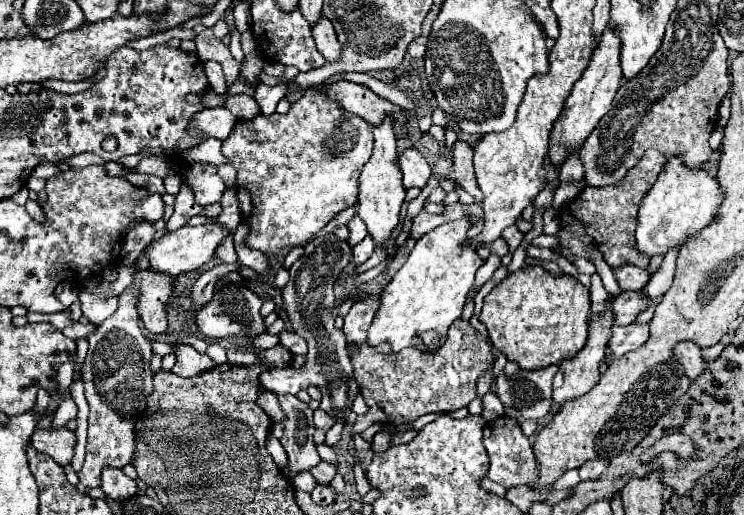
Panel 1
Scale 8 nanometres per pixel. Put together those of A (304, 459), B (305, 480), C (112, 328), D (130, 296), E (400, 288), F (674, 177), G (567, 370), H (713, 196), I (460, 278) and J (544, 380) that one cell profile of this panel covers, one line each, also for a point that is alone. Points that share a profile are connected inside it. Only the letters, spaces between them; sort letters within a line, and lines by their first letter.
A
B
C D
E I
F H
G
J

